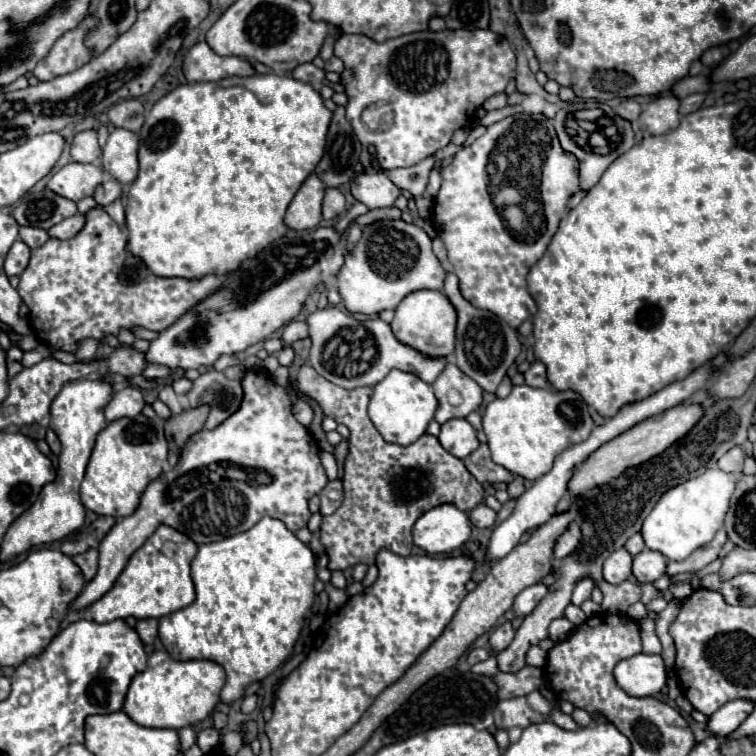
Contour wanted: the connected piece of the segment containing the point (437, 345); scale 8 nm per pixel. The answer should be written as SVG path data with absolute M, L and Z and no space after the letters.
M415 291L407 295L395 309L391 329L401 343L407 343L417 351L423 351L431 357L449 357L455 349L455 323L457 323L455 309L441 291Z

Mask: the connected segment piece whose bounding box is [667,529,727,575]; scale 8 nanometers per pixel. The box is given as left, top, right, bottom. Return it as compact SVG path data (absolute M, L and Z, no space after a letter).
M721 529L711 543L707 543L705 547L699 547L685 561L677 561L677 563L669 561L667 563L667 575L681 575L681 573L701 571L703 567L707 567L709 563L713 563L719 557L719 551L721 551L725 541L727 541L727 533L725 533L725 529Z

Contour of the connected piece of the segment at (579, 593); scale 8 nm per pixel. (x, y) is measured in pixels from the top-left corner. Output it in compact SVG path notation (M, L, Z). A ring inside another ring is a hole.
M589 577L581 579L581 581L577 583L577 587L575 587L575 591L573 591L573 599L571 599L571 601L573 601L575 605L581 605L585 599L591 597L593 587L595 587L595 581L593 581L593 579L589 579Z

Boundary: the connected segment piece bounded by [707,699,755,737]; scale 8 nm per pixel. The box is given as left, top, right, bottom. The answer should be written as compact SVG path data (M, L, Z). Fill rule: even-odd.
M731 701L725 703L723 707L719 707L713 715L709 715L707 721L707 731L719 737L729 735L731 731L735 731L735 727L739 727L739 723L753 711L753 703L751 701Z

